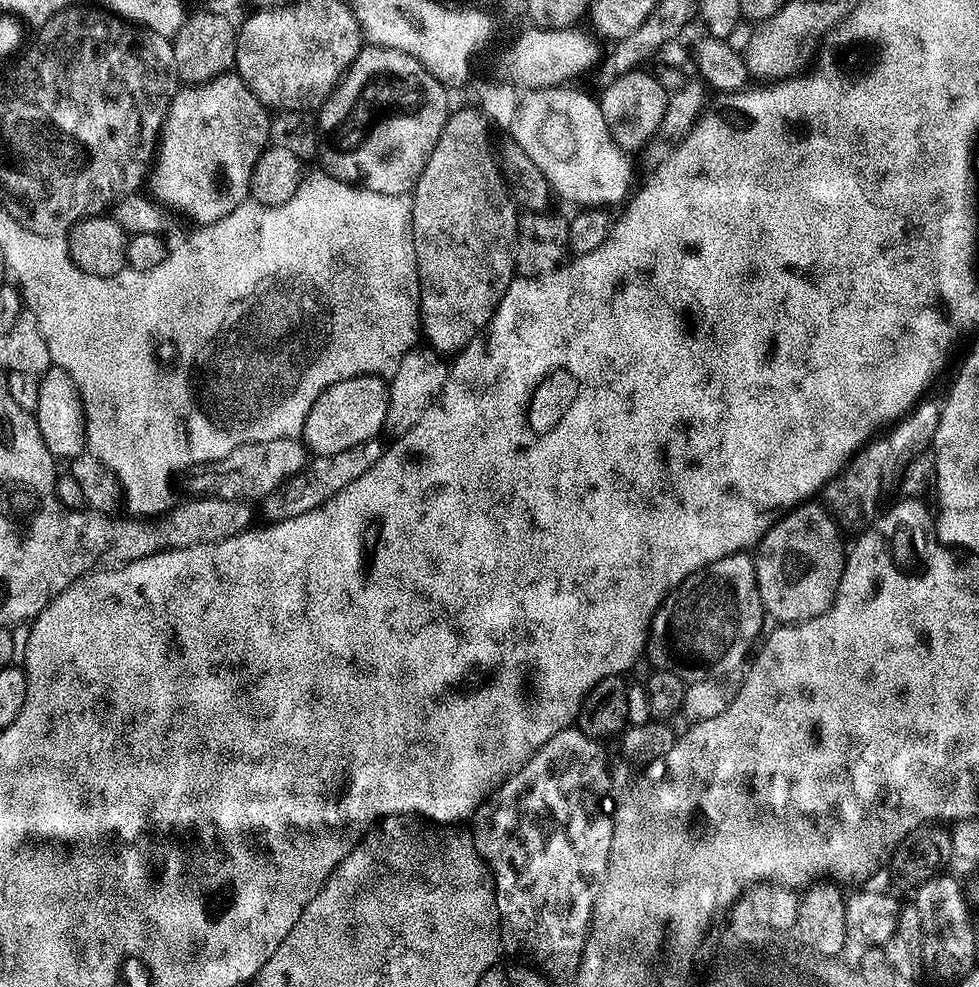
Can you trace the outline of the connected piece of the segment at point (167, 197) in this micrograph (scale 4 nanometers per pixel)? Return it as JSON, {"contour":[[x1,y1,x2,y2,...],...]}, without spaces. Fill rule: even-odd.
{"contour":[[225,74,205,84,181,87,172,100,154,153,154,163,150,168,151,198,169,210,181,208,186,215,201,220,204,226,218,223,230,214,230,210,238,210,240,203,249,199,254,166,265,148,269,147,269,119,269,109,238,75]]}

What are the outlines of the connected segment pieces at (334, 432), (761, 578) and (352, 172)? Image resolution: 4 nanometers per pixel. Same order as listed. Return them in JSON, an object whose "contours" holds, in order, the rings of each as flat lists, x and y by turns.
{"contours":[[[359,376,334,382,310,406,302,439,311,455,329,456,342,454,350,446,358,446,367,440,375,440,384,432,386,410,388,409,388,380,383,376]],[[816,502,798,504,795,508,785,511,754,548,756,589,760,601,765,613,771,619,773,616,781,625,801,624,803,620,809,620,825,612,832,605,832,600,836,597,836,587,842,578,846,544,840,541,827,511,819,503,812,503]],[[361,47,331,96,318,109,318,160,323,171,338,180,378,194,408,194,415,188,450,115,445,85,414,58,393,48]]]}

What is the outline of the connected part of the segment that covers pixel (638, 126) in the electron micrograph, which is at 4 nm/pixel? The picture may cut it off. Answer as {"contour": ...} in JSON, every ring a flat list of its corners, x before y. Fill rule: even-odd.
{"contour":[[648,70,627,72,618,77,614,82,603,85,604,93,598,96,598,103,602,110,602,118,610,132,610,138,625,152,635,153,635,148,640,148,648,139,655,137,660,130,660,124,666,114,669,89,664,89]]}

